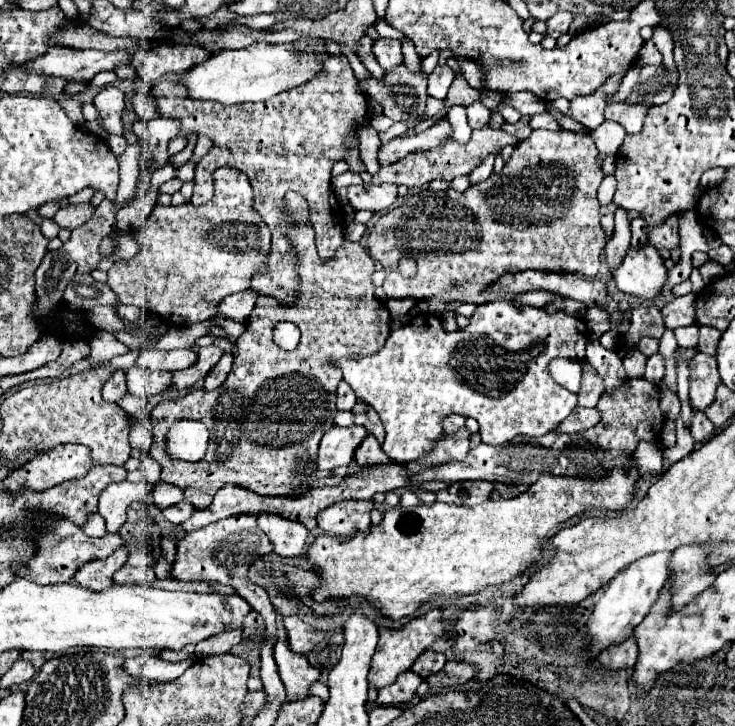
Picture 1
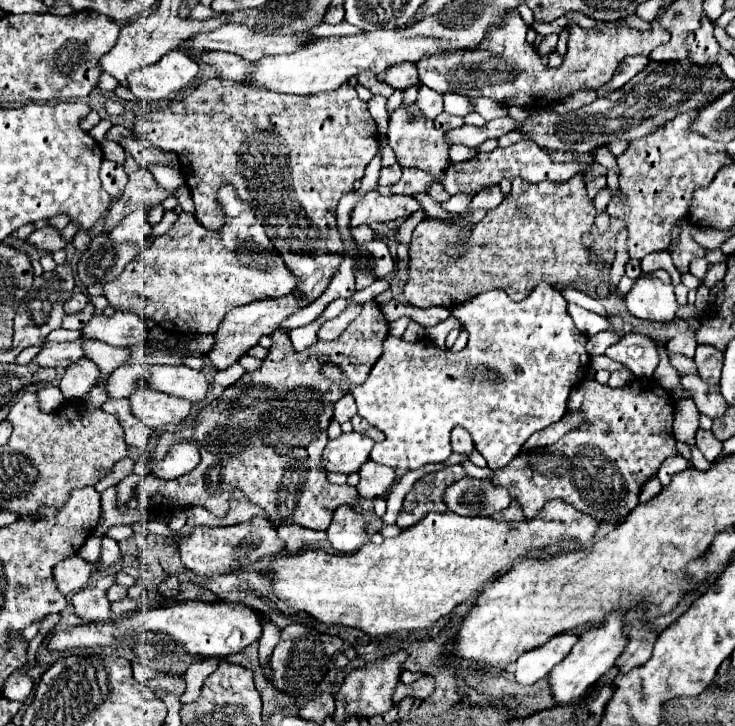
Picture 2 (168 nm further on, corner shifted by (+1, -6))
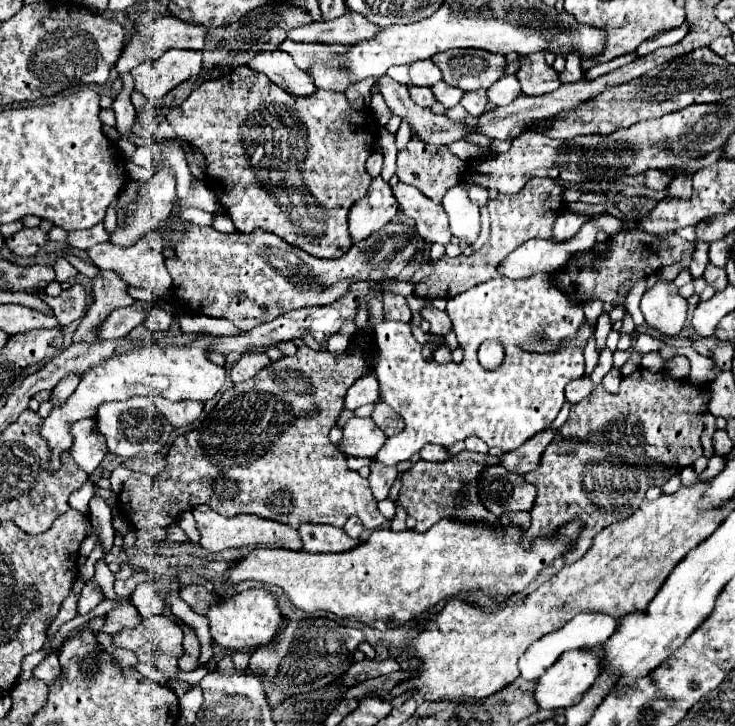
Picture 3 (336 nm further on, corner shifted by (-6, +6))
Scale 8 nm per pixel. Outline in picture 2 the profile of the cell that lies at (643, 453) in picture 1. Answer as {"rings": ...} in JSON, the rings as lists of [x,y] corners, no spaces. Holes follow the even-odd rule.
{"rings":[[[650,476],[650,478],[644,482],[644,486],[642,486],[642,492],[640,492],[640,502],[646,502],[648,498],[656,496],[660,490],[662,490],[660,480],[658,480],[656,476]]]}

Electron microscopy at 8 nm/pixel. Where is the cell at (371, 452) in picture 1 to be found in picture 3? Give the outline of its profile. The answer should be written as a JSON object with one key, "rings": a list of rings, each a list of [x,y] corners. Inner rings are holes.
{"rings":[[[377,460],[371,462],[371,476],[369,476],[369,482],[371,482],[371,490],[373,490],[373,496],[377,500],[385,500],[389,496],[389,490],[393,486],[397,478],[397,468],[387,468],[383,464],[379,464]]]}

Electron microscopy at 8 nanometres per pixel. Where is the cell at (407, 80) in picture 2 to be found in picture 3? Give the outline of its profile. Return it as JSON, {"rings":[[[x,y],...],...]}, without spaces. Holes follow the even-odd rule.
{"rings":[[[419,60],[409,66],[415,86],[433,86],[441,80],[441,70],[431,60]]]}

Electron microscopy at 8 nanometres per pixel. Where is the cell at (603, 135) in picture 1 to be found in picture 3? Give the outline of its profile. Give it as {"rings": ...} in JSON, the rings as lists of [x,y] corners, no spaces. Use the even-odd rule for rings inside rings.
{"rings":[[[659,280],[643,294],[641,312],[649,328],[663,336],[677,336],[687,320],[687,300],[679,296],[673,282]]]}

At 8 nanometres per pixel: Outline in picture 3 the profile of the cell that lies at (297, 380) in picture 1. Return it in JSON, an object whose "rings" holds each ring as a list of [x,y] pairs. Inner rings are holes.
{"rings":[[[361,336],[359,342],[353,342],[341,358],[301,346],[295,356],[285,356],[251,380],[229,388],[199,428],[177,436],[167,452],[167,468],[163,472],[155,474],[153,478],[143,472],[133,472],[123,484],[117,506],[121,516],[137,532],[135,548],[145,550],[149,546],[167,542],[169,526],[179,522],[183,512],[193,510],[199,504],[207,504],[223,516],[255,514],[293,528],[299,528],[305,522],[343,528],[349,516],[359,516],[367,530],[381,528],[387,518],[377,508],[369,480],[361,478],[359,472],[349,470],[347,456],[343,456],[329,442],[329,430],[337,424],[343,412],[347,390],[357,378],[369,372],[371,360],[365,354],[369,346],[371,336]]]}

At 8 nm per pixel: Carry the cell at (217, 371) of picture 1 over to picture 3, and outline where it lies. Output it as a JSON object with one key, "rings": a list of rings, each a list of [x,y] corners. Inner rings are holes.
{"rings":[[[243,354],[243,358],[233,364],[231,368],[231,380],[233,382],[245,382],[249,378],[253,378],[259,370],[267,368],[271,364],[267,354]]]}

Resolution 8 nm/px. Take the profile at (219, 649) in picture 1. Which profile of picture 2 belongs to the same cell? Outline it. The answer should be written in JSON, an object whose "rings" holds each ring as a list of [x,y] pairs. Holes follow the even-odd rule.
{"rings":[[[202,658],[202,660],[196,660],[190,664],[190,668],[186,670],[186,692],[180,696],[182,704],[198,698],[204,678],[214,672],[218,662],[220,662],[220,658]]]}

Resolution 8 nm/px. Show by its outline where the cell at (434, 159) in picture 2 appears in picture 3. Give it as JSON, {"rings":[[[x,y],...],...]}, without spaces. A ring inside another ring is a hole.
{"rings":[[[411,138],[409,146],[405,152],[397,154],[397,170],[395,170],[397,178],[405,184],[415,186],[417,190],[421,190],[427,198],[431,198],[435,204],[441,204],[445,192],[453,186],[457,186],[463,180],[465,174],[465,164],[463,160],[459,160],[457,156],[453,156],[447,146],[439,146],[435,148],[433,144],[425,144],[419,138]]]}

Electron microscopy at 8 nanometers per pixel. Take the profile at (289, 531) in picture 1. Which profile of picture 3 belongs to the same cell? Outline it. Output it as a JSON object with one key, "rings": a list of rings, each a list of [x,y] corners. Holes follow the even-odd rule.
{"rings":[[[303,524],[299,528],[305,552],[347,552],[361,544],[359,538],[349,538],[345,530],[321,524]]]}

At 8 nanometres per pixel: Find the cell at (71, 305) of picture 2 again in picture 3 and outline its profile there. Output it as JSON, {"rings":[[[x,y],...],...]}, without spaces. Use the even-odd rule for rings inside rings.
{"rings":[[[81,284],[71,286],[71,290],[63,290],[61,296],[51,298],[43,292],[35,292],[47,306],[53,308],[55,316],[59,318],[61,326],[69,326],[73,320],[77,320],[79,316],[83,316],[83,310],[87,306],[87,296]]]}

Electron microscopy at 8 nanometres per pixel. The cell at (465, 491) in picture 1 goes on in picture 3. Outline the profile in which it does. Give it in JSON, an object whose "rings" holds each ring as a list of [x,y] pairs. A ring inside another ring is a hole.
{"rings":[[[489,466],[479,480],[479,496],[485,508],[497,516],[505,512],[529,512],[537,498],[537,488],[503,466]]]}

